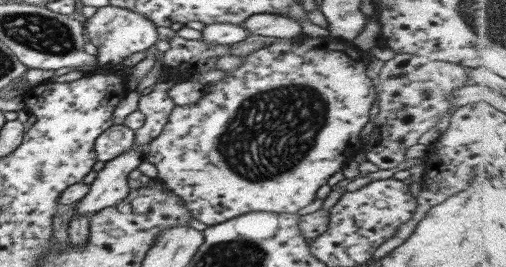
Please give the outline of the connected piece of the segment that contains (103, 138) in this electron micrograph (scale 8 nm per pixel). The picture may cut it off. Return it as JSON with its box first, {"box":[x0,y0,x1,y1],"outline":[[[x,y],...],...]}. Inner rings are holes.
{"box":[95,124,135,162],"outline":[[[123,124],[109,127],[95,142],[97,160],[107,162],[133,147],[135,131]]]}

